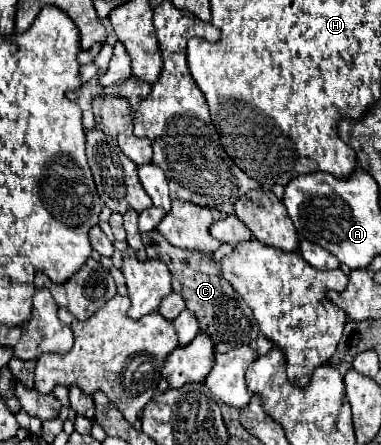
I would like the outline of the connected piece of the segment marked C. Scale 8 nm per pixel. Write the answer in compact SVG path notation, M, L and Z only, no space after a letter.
M157 230L145 232L143 244L145 244L149 258L159 258L169 266L171 278L173 278L173 290L183 294L185 304L191 312L195 312L201 330L211 336L215 352L239 348L239 346L249 344L251 340L255 340L259 336L259 324L257 324L251 308L233 290L233 286L223 278L221 264L215 262L209 254L177 248L177 246L169 244L163 238L163 234L159 234Z

